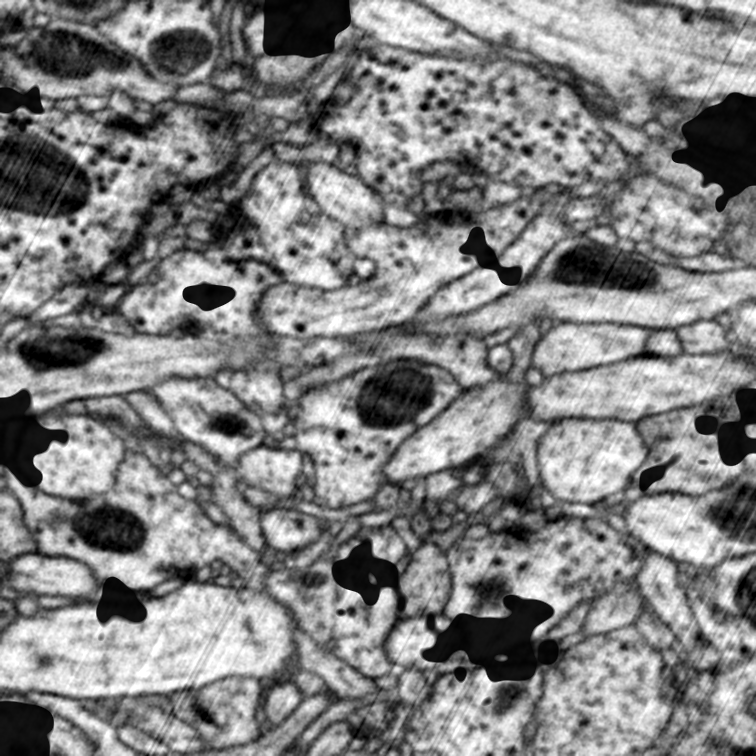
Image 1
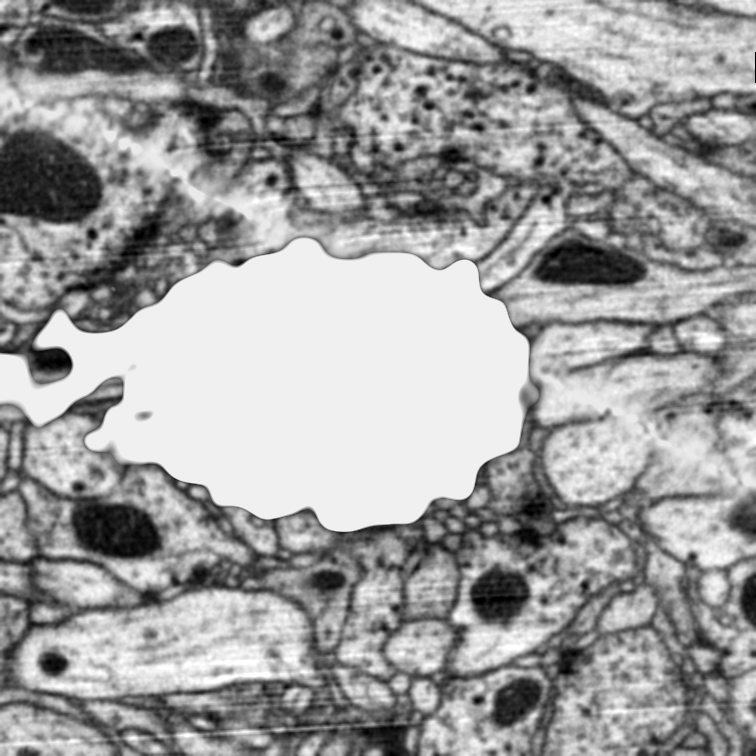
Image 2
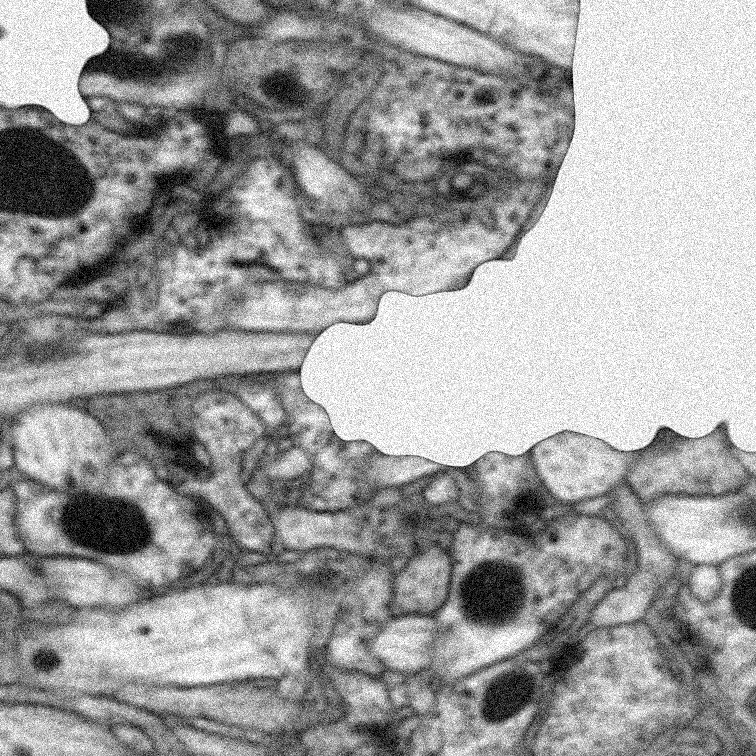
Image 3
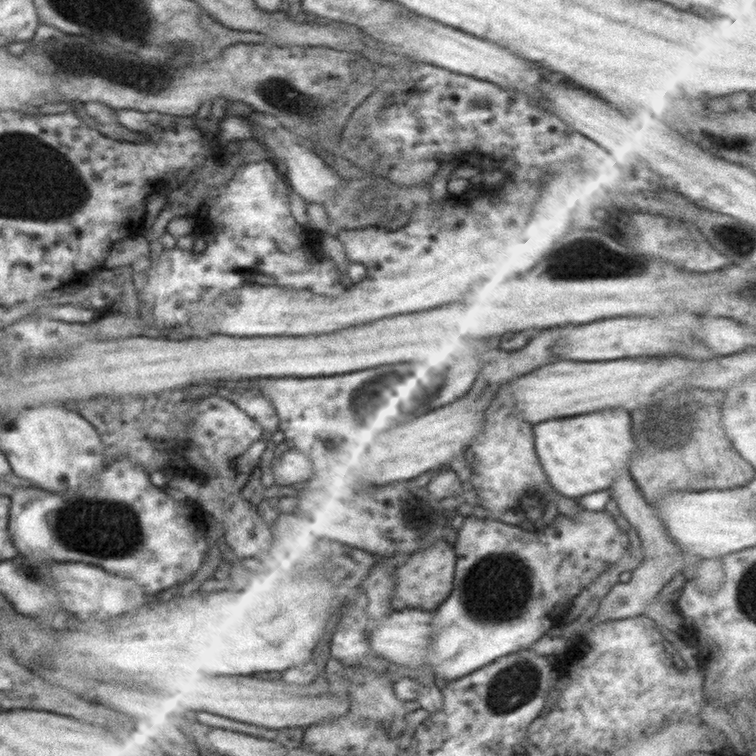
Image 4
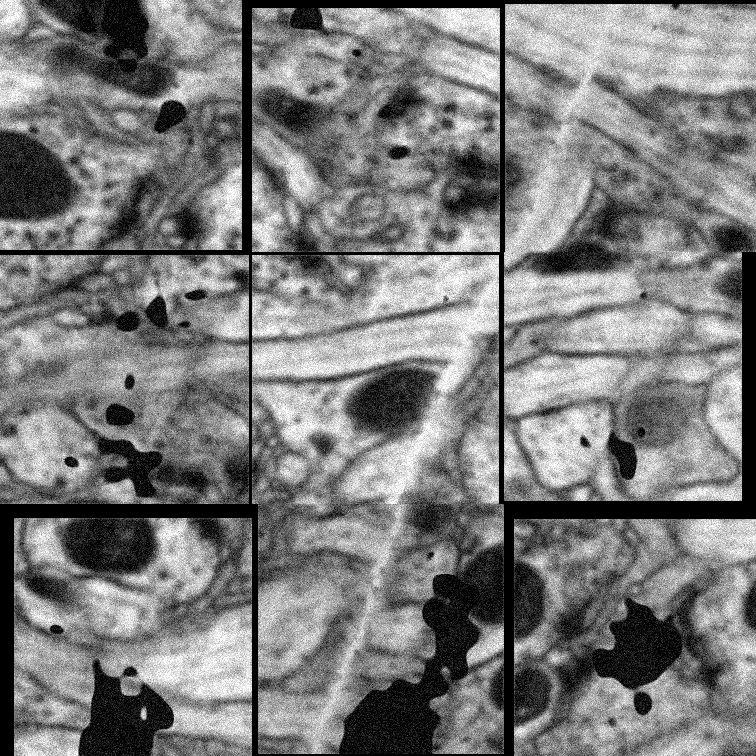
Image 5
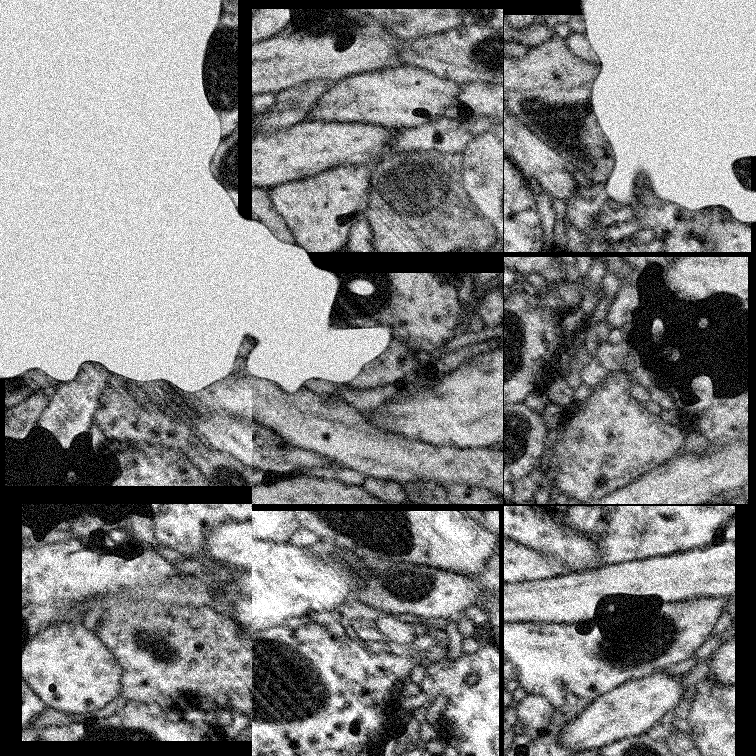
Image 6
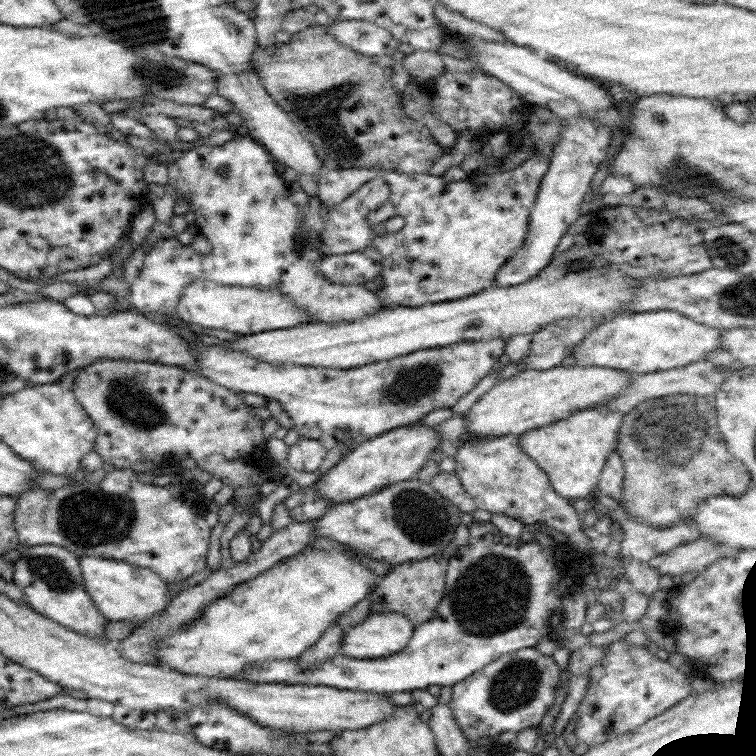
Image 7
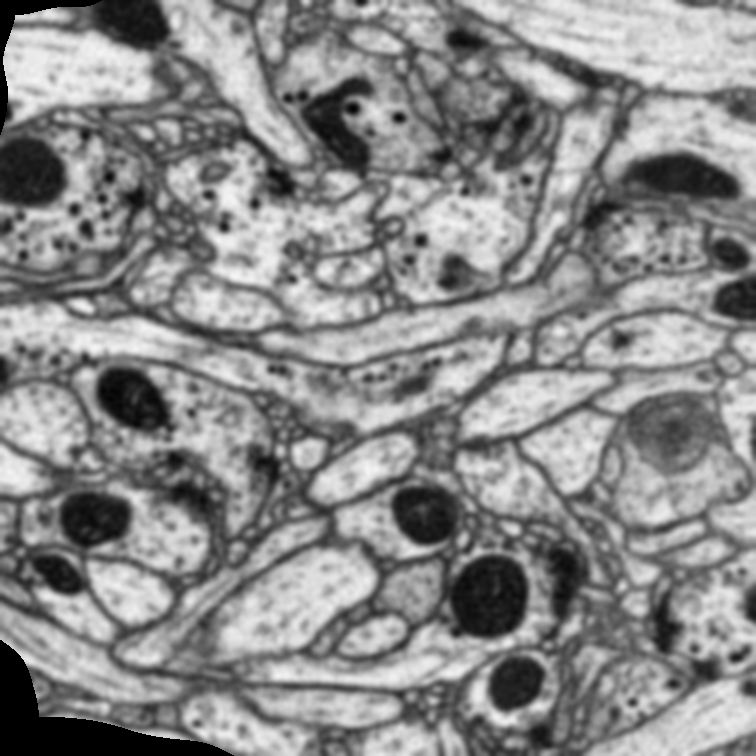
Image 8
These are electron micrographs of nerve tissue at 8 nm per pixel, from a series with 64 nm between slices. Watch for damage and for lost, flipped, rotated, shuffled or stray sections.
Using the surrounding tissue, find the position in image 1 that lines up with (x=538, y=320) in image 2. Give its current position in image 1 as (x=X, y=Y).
(x=546, y=323)

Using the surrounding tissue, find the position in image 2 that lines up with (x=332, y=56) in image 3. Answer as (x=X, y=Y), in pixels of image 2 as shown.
(x=324, y=52)

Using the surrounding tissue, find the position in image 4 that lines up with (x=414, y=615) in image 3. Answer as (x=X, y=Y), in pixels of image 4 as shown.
(x=418, y=610)

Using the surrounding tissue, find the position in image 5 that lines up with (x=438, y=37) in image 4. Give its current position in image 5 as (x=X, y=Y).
(x=435, y=47)

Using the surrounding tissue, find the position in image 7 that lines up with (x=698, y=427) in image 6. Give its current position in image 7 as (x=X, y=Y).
(x=706, y=675)

